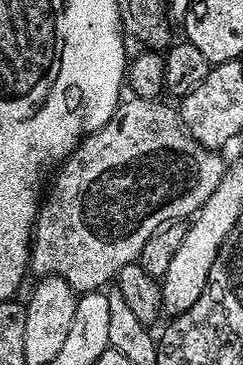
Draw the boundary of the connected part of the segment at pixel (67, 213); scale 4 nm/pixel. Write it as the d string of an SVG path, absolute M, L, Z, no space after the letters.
M135 96L122 100L121 104L117 106L117 110L111 115L111 119L107 119L107 123L103 123L103 127L99 127L99 131L95 131L84 138L79 147L74 149L61 162L56 170L56 173L58 172L57 178L54 179L53 186L51 186L52 181L48 186L47 196L42 200L37 210L37 222L33 224L29 269L32 272L37 272L36 276L38 278L54 275L62 277L72 289L77 290L78 294L100 290L105 287L101 285L107 284L108 281L110 284L116 278L117 273L123 271L123 267L134 264L140 258L143 243L147 243L147 239L151 239L151 235L155 235L166 225L181 223L186 219L192 218L197 210L203 207L203 203L207 203L207 199L211 199L211 191L215 191L219 187L219 183L225 175L227 161L221 158L222 154L218 150L208 149L200 145L189 134L189 128L181 122L180 112L174 106L172 109L171 106L164 105L163 102L164 100L152 97Z

